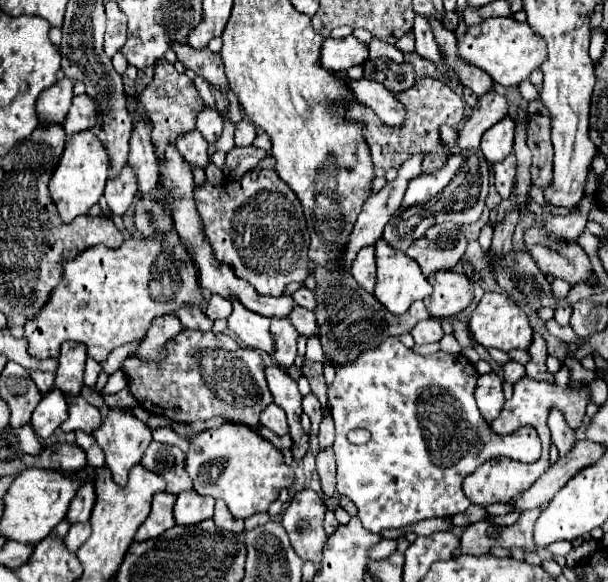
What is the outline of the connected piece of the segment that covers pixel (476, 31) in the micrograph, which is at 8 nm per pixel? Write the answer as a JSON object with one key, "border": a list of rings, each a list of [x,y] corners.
{"border":[[[513,16],[487,18],[477,26],[469,26],[467,34],[459,38],[459,54],[465,62],[471,62],[485,70],[501,86],[519,86],[531,76],[533,70],[545,60],[545,42],[533,34],[527,22],[517,22]]]}

